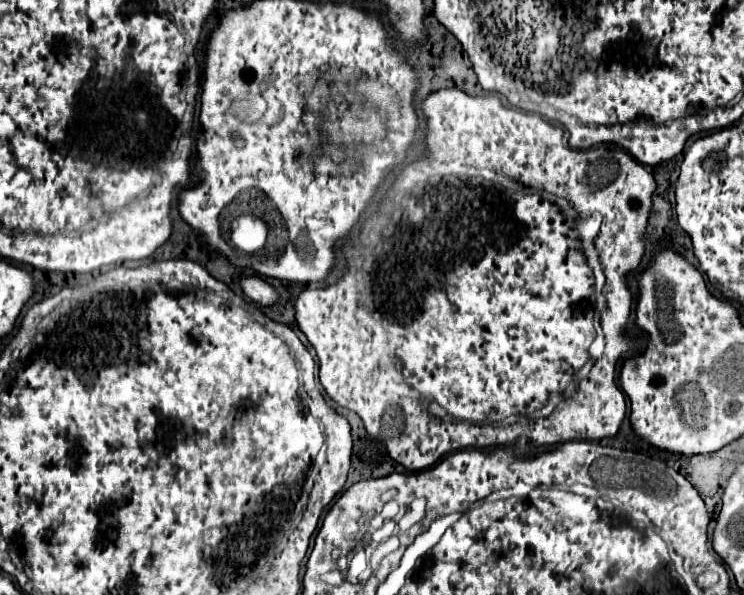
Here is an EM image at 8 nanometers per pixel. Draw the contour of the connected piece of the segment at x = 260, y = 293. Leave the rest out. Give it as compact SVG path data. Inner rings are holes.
M242 277L240 279L240 287L242 291L256 303L260 305L272 305L278 301L278 295L274 291L272 285L268 285L264 279L260 277Z

